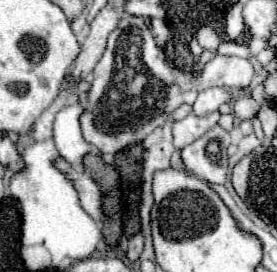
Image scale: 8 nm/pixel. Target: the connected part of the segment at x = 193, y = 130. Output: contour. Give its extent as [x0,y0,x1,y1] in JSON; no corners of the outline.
[173,113,219,149]

